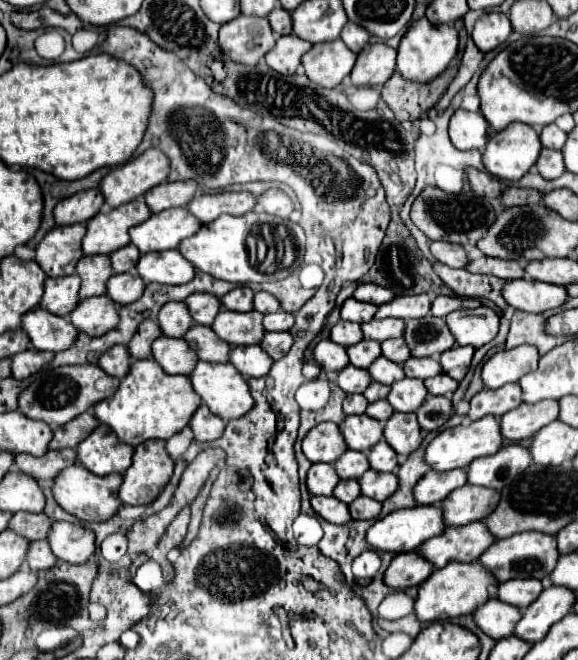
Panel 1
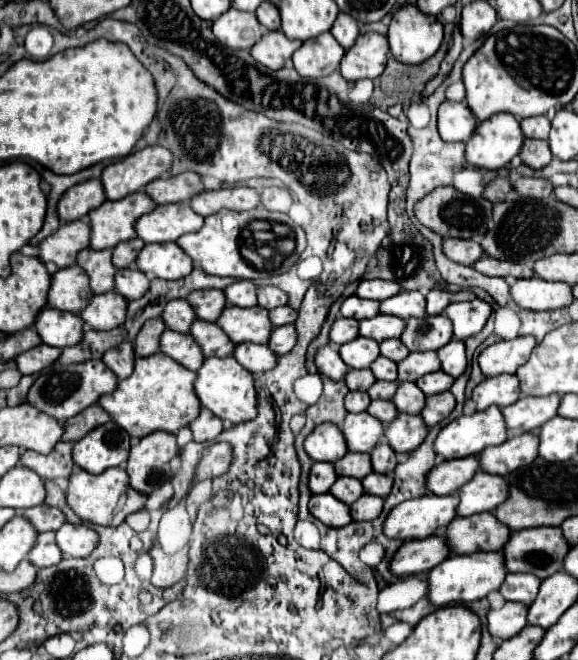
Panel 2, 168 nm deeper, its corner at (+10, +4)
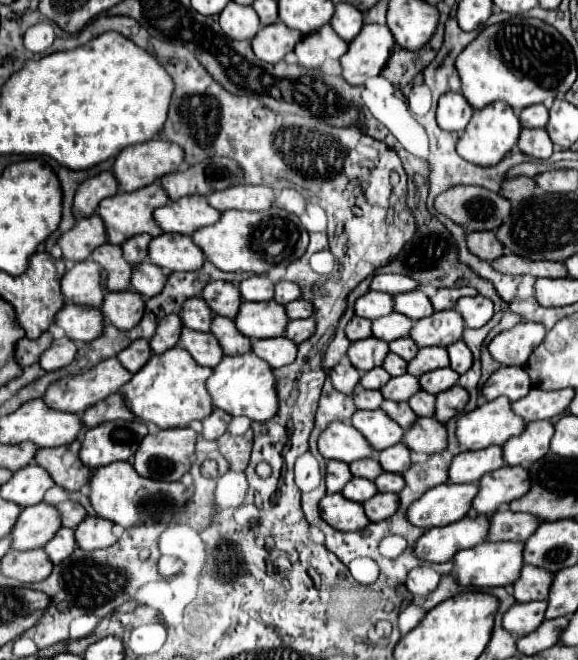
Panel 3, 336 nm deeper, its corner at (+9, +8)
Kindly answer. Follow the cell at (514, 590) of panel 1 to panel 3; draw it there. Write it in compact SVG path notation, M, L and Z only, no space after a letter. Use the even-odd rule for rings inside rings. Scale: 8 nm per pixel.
M523 565L519 579L513 583L513 597L519 603L543 601L549 593L551 575L545 569L533 569L533 565Z

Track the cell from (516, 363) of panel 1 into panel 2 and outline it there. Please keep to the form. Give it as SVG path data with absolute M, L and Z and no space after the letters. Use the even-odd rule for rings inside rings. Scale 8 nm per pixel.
M528 335L514 337L508 341L498 341L480 353L478 357L480 369L486 377L516 373L516 369L528 361L534 347L536 347L536 339Z

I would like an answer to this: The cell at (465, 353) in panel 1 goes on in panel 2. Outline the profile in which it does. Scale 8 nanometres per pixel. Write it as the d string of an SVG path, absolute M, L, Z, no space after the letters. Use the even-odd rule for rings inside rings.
M450 341L442 349L438 349L438 357L440 357L444 373L452 377L460 377L466 371L468 361L466 361L466 349L462 341Z

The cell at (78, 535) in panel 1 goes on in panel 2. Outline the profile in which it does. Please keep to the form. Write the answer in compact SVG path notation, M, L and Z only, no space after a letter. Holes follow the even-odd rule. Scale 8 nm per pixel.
M66 523L56 531L56 543L66 557L88 557L98 545L98 533L88 525Z

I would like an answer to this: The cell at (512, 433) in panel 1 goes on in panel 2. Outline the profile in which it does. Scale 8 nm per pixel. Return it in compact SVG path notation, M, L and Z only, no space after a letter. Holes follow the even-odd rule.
M560 395L552 397L522 397L516 403L502 409L510 435L526 433L542 427L546 421L556 417Z

